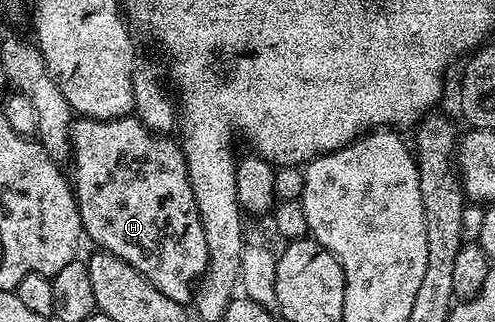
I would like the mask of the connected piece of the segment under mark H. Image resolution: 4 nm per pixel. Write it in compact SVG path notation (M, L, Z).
M129 114L119 116L117 120L89 120L80 118L72 125L72 155L70 157L70 165L72 164L72 172L70 171L70 180L74 185L76 193L76 205L80 211L80 221L84 224L84 231L87 239L92 239L96 246L103 251L112 252L118 258L122 258L130 266L134 266L134 270L138 270L147 280L154 286L158 286L158 290L162 290L162 294L166 294L166 298L170 298L174 302L185 306L191 305L194 300L194 287L192 283L203 277L204 272L210 267L208 263L208 243L206 242L206 234L202 230L202 222L198 206L194 202L194 190L188 181L188 167L184 161L184 154L179 143L176 144L167 135L156 135L145 126L141 120L135 115Z

